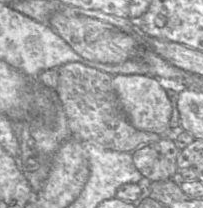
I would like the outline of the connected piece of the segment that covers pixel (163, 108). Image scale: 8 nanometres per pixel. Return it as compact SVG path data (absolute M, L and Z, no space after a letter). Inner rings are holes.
M114 75L113 87L131 125L141 131L154 132L162 136L173 134L169 127L172 104L158 80L147 75Z

